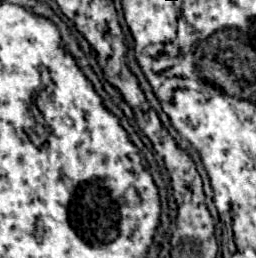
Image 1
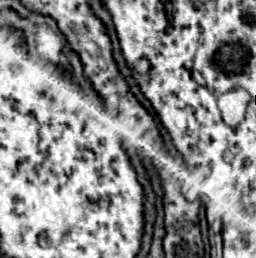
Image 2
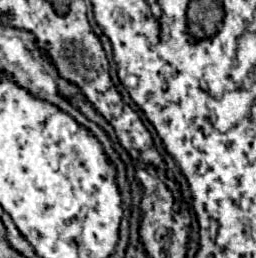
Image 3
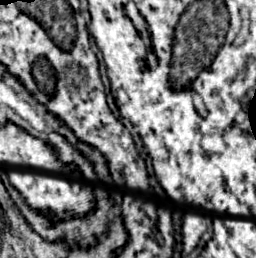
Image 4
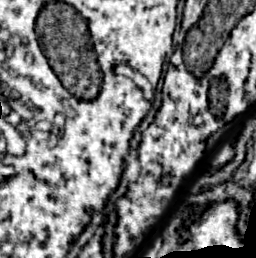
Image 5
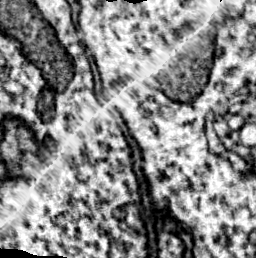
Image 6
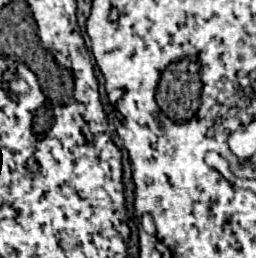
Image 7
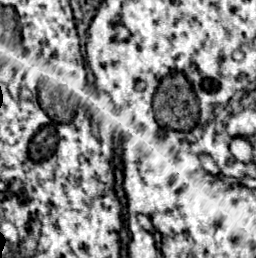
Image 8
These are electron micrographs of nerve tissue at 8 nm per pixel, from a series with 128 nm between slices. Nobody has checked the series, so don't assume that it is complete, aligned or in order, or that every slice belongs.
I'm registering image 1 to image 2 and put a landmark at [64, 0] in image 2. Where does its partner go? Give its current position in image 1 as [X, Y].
[69, 5]

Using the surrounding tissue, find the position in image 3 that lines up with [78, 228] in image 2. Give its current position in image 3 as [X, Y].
[73, 223]

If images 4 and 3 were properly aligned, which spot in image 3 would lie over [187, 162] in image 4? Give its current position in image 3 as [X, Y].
[188, 147]

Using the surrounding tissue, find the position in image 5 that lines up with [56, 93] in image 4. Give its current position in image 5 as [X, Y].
[208, 89]

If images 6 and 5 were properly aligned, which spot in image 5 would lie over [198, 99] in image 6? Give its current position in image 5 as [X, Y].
[71, 111]

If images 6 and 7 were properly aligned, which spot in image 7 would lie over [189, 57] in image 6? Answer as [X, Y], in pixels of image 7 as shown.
[186, 60]

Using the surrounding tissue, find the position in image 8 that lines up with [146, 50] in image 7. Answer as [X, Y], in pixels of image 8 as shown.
[142, 47]

